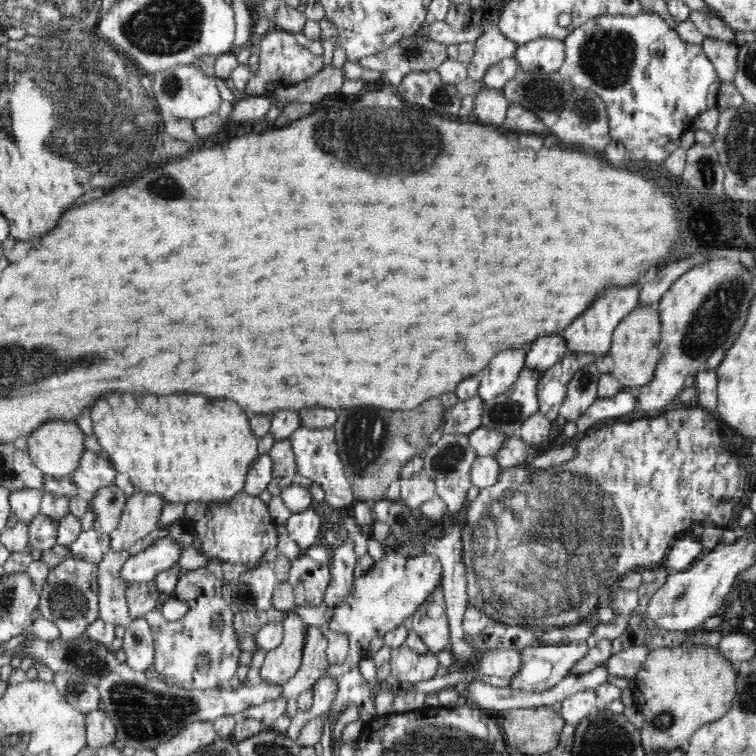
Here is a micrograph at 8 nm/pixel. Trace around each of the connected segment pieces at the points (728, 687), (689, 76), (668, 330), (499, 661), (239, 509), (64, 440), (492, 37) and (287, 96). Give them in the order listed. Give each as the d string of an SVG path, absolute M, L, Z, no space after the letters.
M689 644L669 649L660 647L649 651L642 669L633 676L633 701L637 710L644 714L644 726L640 731L642 749L646 754L657 754L657 750L680 749L684 742L703 724L722 718L730 710L735 696L737 669L732 667L722 655L718 655L716 646Z
M646 12L639 13L636 16L628 16L626 14L600 14L600 16L594 16L594 18L588 18L584 24L580 24L578 28L574 28L566 38L562 41L564 43L564 62L559 68L559 73L563 79L570 81L574 86L590 89L594 91L604 102L607 108L610 137L619 144L624 144L624 148L630 154L630 160L632 164L639 161L648 161L649 163L661 163L667 158L667 156L678 148L680 143L680 136L690 131L693 128L694 118L705 110L710 108L718 108L718 95L720 85L722 84L721 78L716 72L713 62L706 56L703 46L701 44L692 44L686 42L680 38L676 29L670 28L670 26L656 13Z
M721 257L707 259L702 266L693 266L672 284L657 305L661 323L661 358L650 384L635 391L636 415L656 418L663 414L664 408L677 404L678 396L686 388L686 378L696 377L705 370L707 359L716 346L742 330L752 298L750 272L742 264Z
M496 649L488 653L480 664L474 664L480 675L496 675L512 680L522 664L521 651L514 649Z
M240 491L238 494L231 497L229 503L212 506L212 508L198 522L196 522L195 528L191 528L191 531L196 530L195 536L198 536L198 538L202 540L199 551L205 557L220 562L240 562L248 568L252 568L256 567L258 560L262 558L262 554L264 554L268 548L277 546L279 540L276 528L276 524L272 521L272 517L270 517L268 505L265 504L259 496L250 496L244 493L244 491Z
M51 419L40 422L30 434L26 435L26 440L31 462L45 476L49 475L56 480L71 476L71 473L79 466L80 456L85 449L84 433L77 423L74 424L74 421L66 421L66 419Z
M494 24L475 41L474 56L467 63L467 76L480 79L490 66L514 56L518 45L508 40L500 27Z
M332 64L323 67L320 72L310 76L291 86L276 86L272 93L267 92L266 96L271 97L273 102L283 105L286 102L319 102L328 94L338 93L344 84L342 69Z

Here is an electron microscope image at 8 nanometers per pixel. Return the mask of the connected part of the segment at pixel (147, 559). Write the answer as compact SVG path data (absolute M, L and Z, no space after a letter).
M170 536L162 537L134 556L120 568L120 579L127 586L130 583L145 583L155 580L158 574L178 562L181 546Z

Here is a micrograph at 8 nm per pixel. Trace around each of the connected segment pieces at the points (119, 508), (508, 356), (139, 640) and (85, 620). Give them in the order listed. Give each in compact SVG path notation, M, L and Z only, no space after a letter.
M115 483L105 485L92 494L87 501L87 508L94 512L95 522L92 529L100 534L109 535L114 532L121 519L126 496Z
M506 350L480 373L478 396L484 402L510 391L525 368L526 350Z
M146 618L131 620L125 627L121 645L130 669L144 673L152 666L155 657L155 640Z
M71 555L50 569L39 591L39 611L42 618L54 623L66 640L84 635L86 628L99 618L98 563Z

